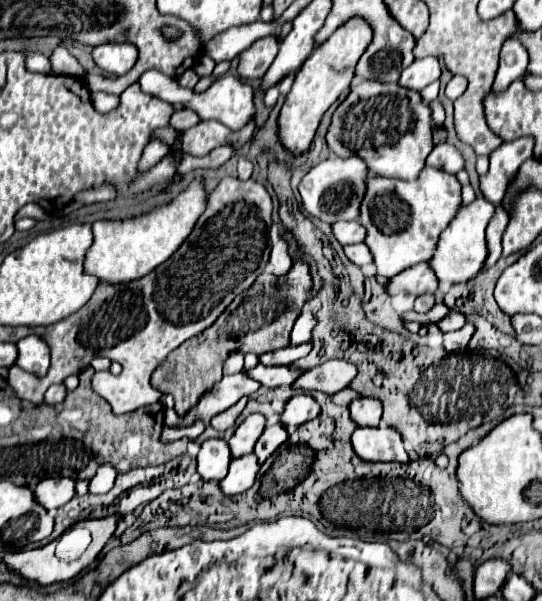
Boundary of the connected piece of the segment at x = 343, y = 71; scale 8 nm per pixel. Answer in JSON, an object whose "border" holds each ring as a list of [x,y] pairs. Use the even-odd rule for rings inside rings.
{"border":[[[353,16],[351,20],[341,24],[323,44],[319,44],[313,50],[313,54],[305,60],[305,64],[299,68],[279,116],[279,136],[289,152],[301,154],[309,150],[309,144],[315,136],[315,130],[323,114],[345,90],[349,90],[351,80],[355,76],[355,64],[371,44],[371,38],[373,30],[369,22],[361,16]]]}

